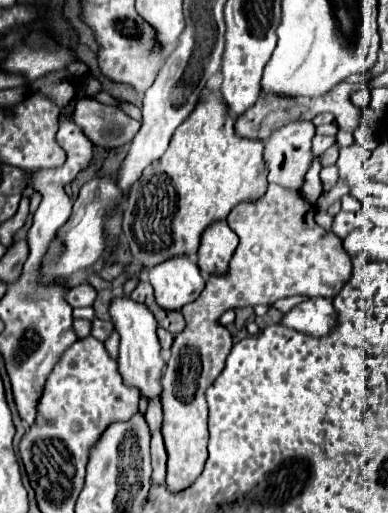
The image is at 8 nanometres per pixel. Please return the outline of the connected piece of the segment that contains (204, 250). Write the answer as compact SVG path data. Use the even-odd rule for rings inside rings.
M222 220L210 226L198 250L198 268L204 276L212 274L228 274L228 262L238 246L238 236L230 230L230 226Z

